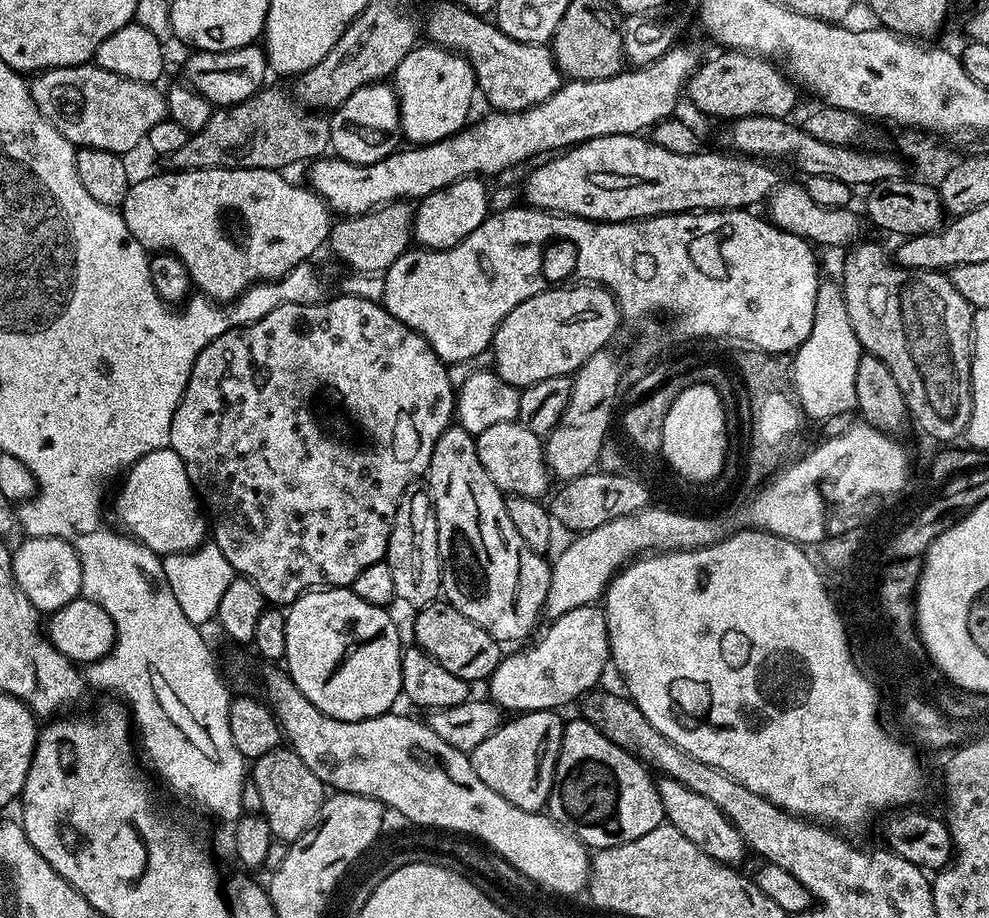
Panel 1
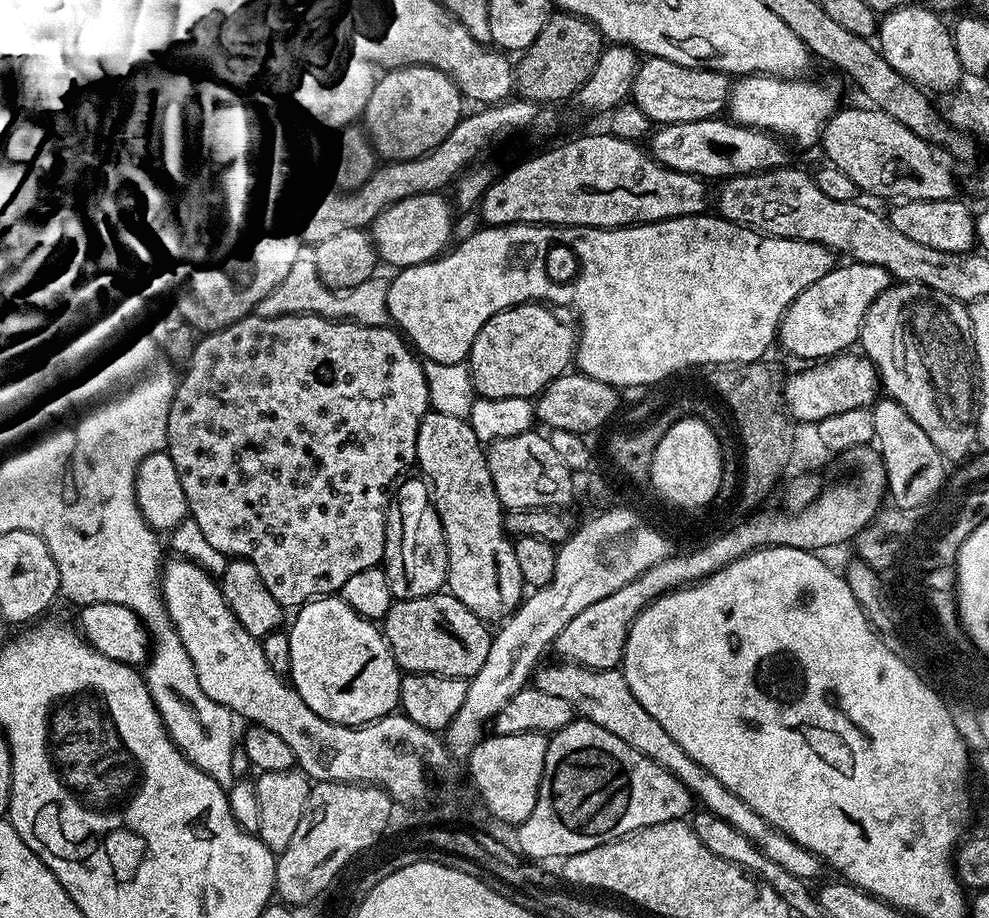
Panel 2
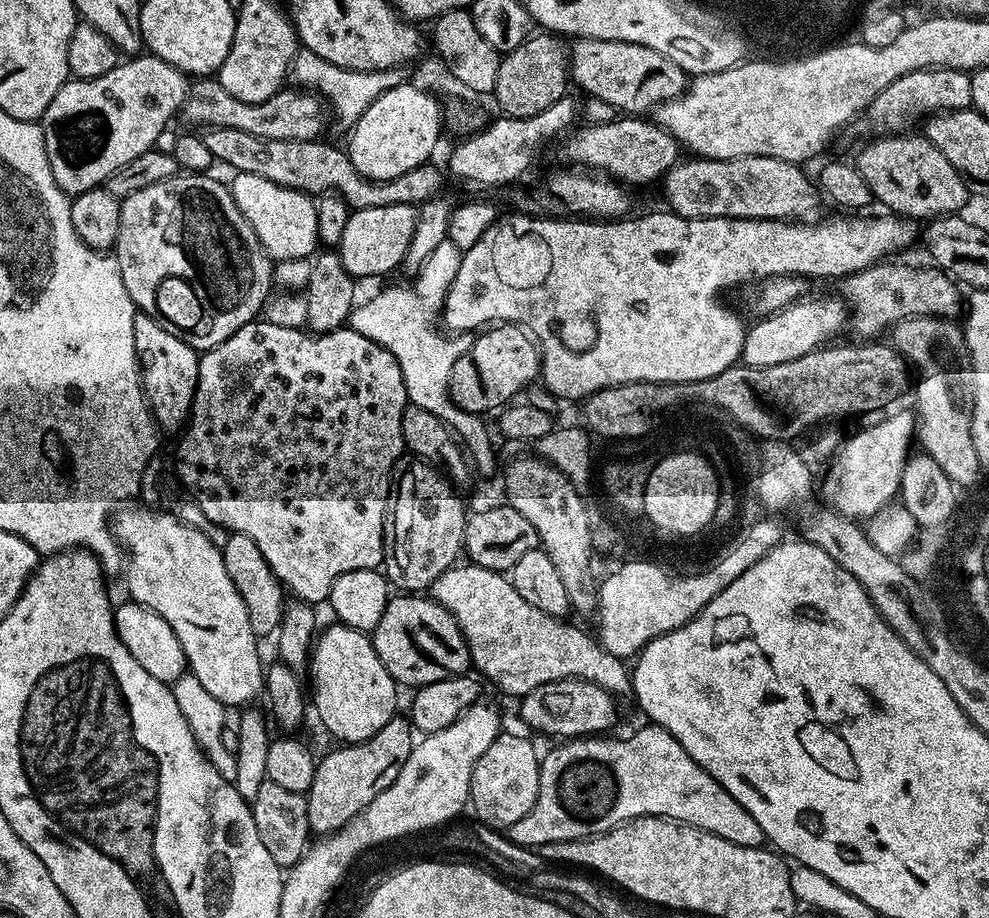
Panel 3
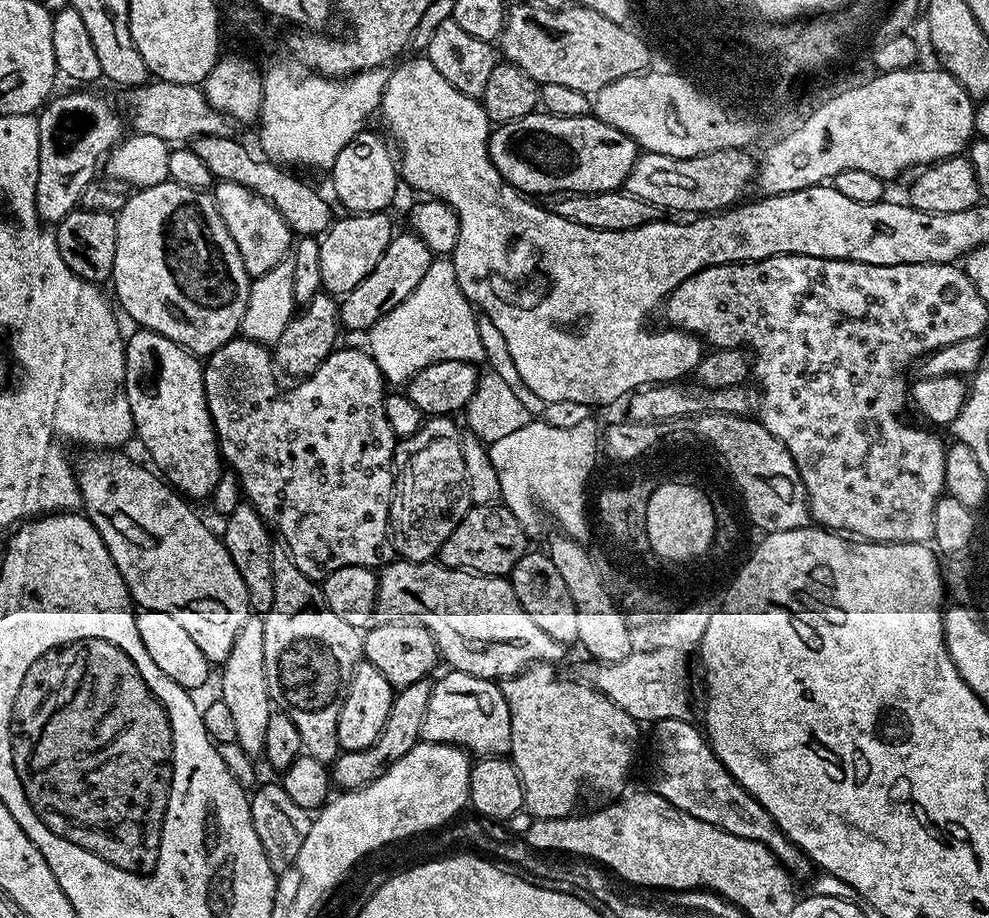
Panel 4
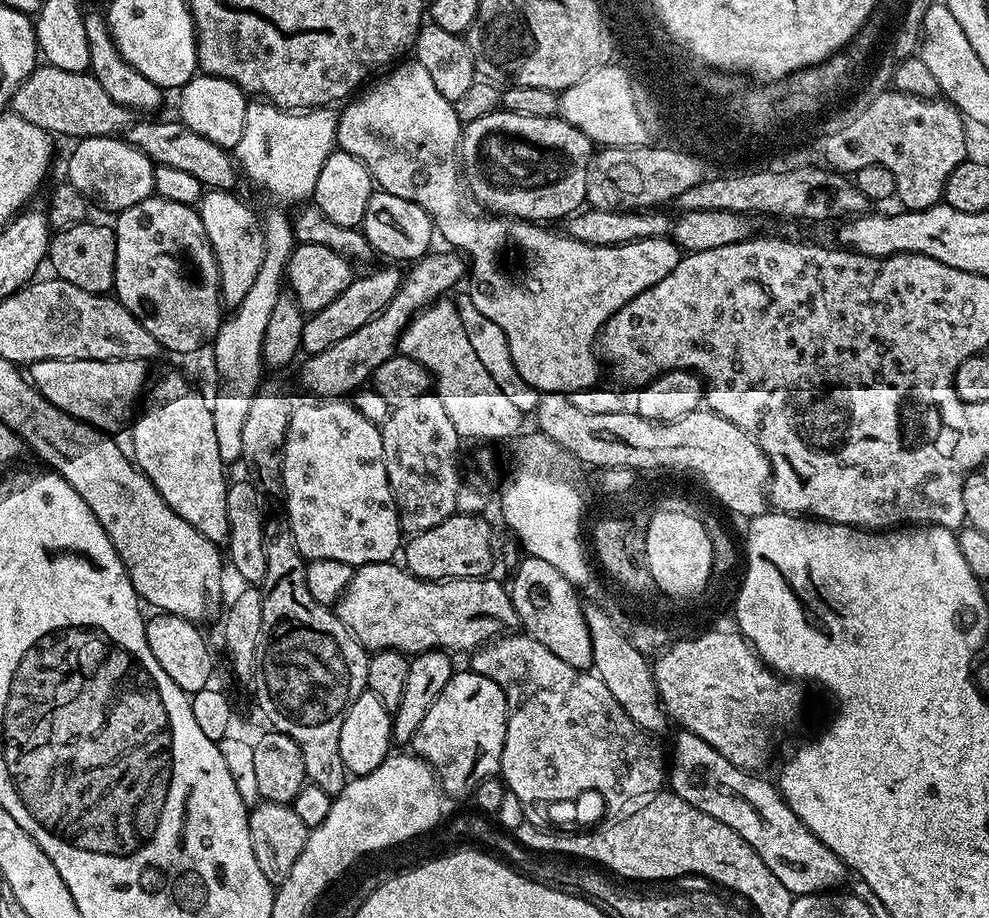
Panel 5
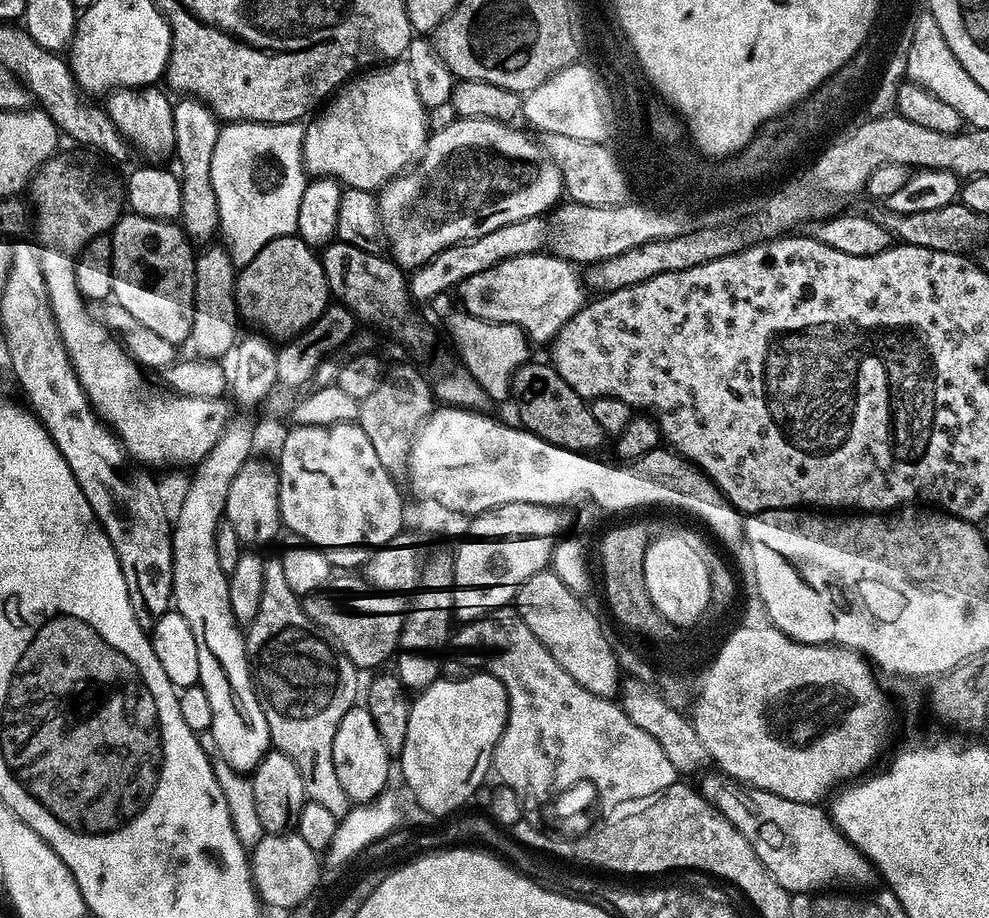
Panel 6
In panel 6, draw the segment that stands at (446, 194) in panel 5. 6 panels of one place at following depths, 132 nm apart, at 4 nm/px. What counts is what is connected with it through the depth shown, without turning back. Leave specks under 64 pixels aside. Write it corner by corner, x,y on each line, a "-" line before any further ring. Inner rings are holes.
407,62
376,66
349,79
316,115
307,121
304,129
305,169
313,177
331,176
332,179
340,181
341,185
371,193
401,175
409,167
408,148
423,149
430,135
428,109
418,96
414,74
-
534,252
528,256
510,257
490,269
483,270
482,273
466,278
458,288
461,300
459,303
465,311
477,316
478,319
496,324
512,323
527,333
533,345
544,343
547,345
555,340
562,326
566,326
566,322
570,322
580,312
586,303
586,297
584,297
585,281
582,276
580,281
580,276
576,273
579,272
577,265
555,254
546,255

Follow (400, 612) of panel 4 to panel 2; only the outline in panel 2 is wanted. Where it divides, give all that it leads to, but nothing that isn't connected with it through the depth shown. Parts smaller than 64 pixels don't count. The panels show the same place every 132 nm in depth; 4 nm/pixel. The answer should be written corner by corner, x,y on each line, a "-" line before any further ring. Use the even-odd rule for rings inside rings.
571,662
556,663
560,664
545,663
537,667
534,673
535,688
546,690
546,694
554,694
558,698
566,698
570,702
573,713
594,722
594,726
602,726
602,730
610,730
610,734
622,738
626,746
634,746
634,750
658,762
658,766
674,774
674,778
678,778
678,782
682,782
682,786
686,786
686,790
690,790
699,803
701,800
704,803
701,805
707,811
722,818
730,826
734,826
734,830
746,834
746,838
753,840
761,852
765,852
774,862
778,862
782,870
801,876
806,881
811,881
812,876
819,874
820,868
822,869
819,856
798,846
794,838
779,832
774,825
766,822
766,818
762,818
762,814
750,810
750,806
746,806
746,802
742,802
738,794
726,790
726,786
722,786
722,782
718,782
718,778
714,778
710,770
694,762
694,758
690,758
690,754
686,754
686,750
682,750
682,746
678,746
678,742
674,742
674,738
670,738
670,734
666,734
666,730
658,726
658,721
650,718
650,714
646,714
646,706
642,706
642,702
634,698
623,671
616,668
583,668
582,665

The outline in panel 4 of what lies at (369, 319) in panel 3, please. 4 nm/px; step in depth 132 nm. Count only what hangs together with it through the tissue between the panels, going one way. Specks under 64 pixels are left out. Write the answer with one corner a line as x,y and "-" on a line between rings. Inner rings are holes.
444,258
441,262
433,263
430,270
426,270
426,275
418,286
390,314
386,314
366,333
368,345
366,351
371,356
372,361
378,366
380,373
386,368
402,368
404,366
404,338
432,338
440,344
446,344
446,350
440,350
439,360
465,360
467,362
483,361
485,359
482,346
482,339
479,337
478,319
467,320
469,309
467,307
456,309
454,305
461,303
462,297
458,289
458,278
452,265
451,259

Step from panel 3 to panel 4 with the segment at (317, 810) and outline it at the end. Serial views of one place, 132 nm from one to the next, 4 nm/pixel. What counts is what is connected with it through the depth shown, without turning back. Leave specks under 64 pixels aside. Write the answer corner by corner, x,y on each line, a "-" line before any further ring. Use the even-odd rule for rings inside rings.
426,679
414,682
414,686
399,689
392,697
390,714
386,718
386,726
382,726
380,737
361,752
341,751
330,768
332,783
337,789
351,790
374,782
386,774
386,770
390,770
398,758
405,756
415,744
421,743
422,718
426,718
426,705
430,703
432,686
433,681

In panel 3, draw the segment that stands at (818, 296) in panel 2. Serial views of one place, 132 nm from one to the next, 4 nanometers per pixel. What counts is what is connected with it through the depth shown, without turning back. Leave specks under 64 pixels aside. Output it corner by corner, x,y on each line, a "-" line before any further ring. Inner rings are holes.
839,295
820,296
817,300
801,298
786,308
781,308
773,316
757,319
756,325
749,327
744,334
744,345
740,360
745,368
778,366
778,362
794,362
806,354
823,348
839,334
850,320
847,304

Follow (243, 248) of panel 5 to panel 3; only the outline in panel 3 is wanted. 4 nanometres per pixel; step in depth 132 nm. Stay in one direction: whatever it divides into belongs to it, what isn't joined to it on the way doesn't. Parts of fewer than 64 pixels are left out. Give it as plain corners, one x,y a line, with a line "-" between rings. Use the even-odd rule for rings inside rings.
237,172
231,178
232,197
234,202
238,202
238,210
242,210
258,242
273,261
306,260
317,251
320,235
316,200
313,197
306,192
278,186
267,178
258,178
258,174

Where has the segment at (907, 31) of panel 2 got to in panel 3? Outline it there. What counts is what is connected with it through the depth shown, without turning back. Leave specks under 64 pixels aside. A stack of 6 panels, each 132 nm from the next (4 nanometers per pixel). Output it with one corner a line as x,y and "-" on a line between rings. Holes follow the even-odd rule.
923,68
917,72
906,74
898,78
866,110
866,117
880,134
900,134
908,128
916,119
927,117
929,114
943,114
946,112
963,112
972,103
972,91
970,90
971,75
959,72
953,68

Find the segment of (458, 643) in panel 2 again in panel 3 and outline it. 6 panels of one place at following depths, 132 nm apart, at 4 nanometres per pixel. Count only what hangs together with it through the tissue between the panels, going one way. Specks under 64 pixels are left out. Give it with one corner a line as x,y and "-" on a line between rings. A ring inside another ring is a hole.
424,594
393,595
378,626
371,632
370,639
378,658
382,658
382,666
386,666
389,674
396,679
397,685
409,684
409,689
412,690
422,688
426,684
448,680
452,676
465,675
472,662
466,638
458,622
454,622
450,610
446,610
438,601

